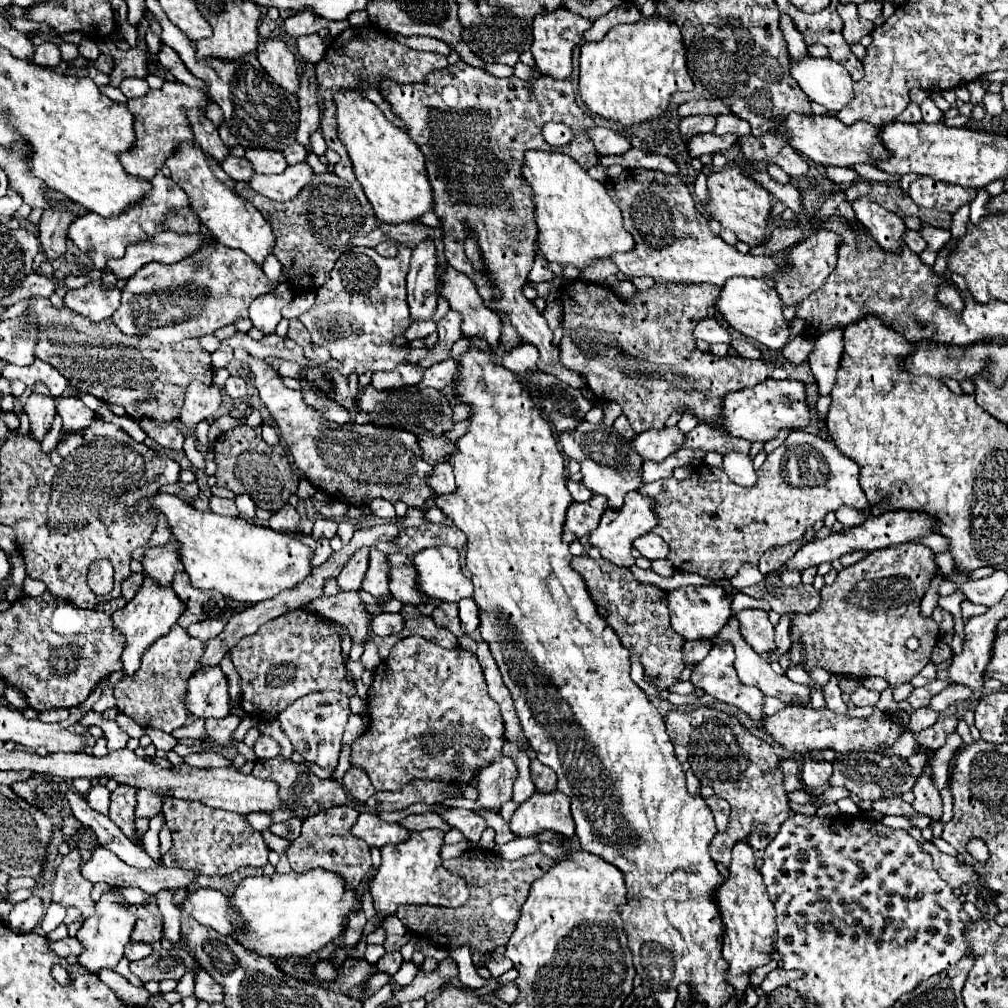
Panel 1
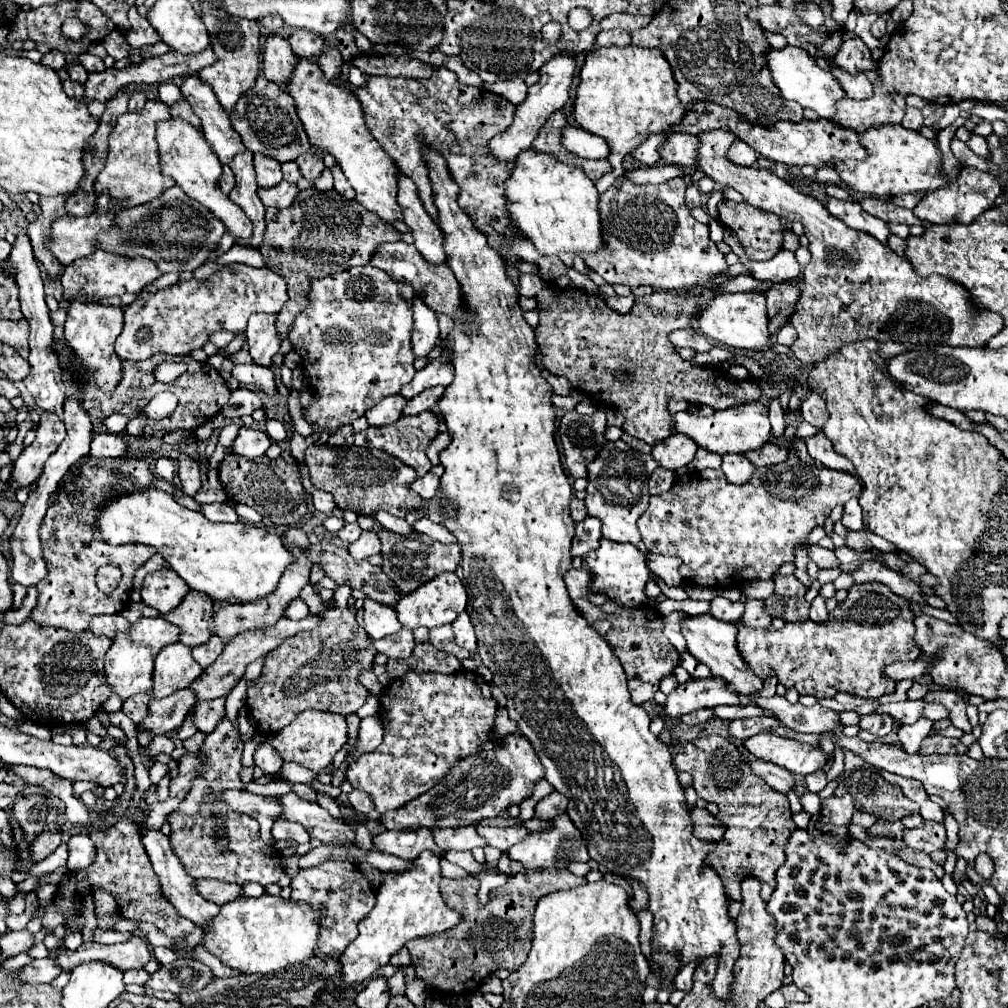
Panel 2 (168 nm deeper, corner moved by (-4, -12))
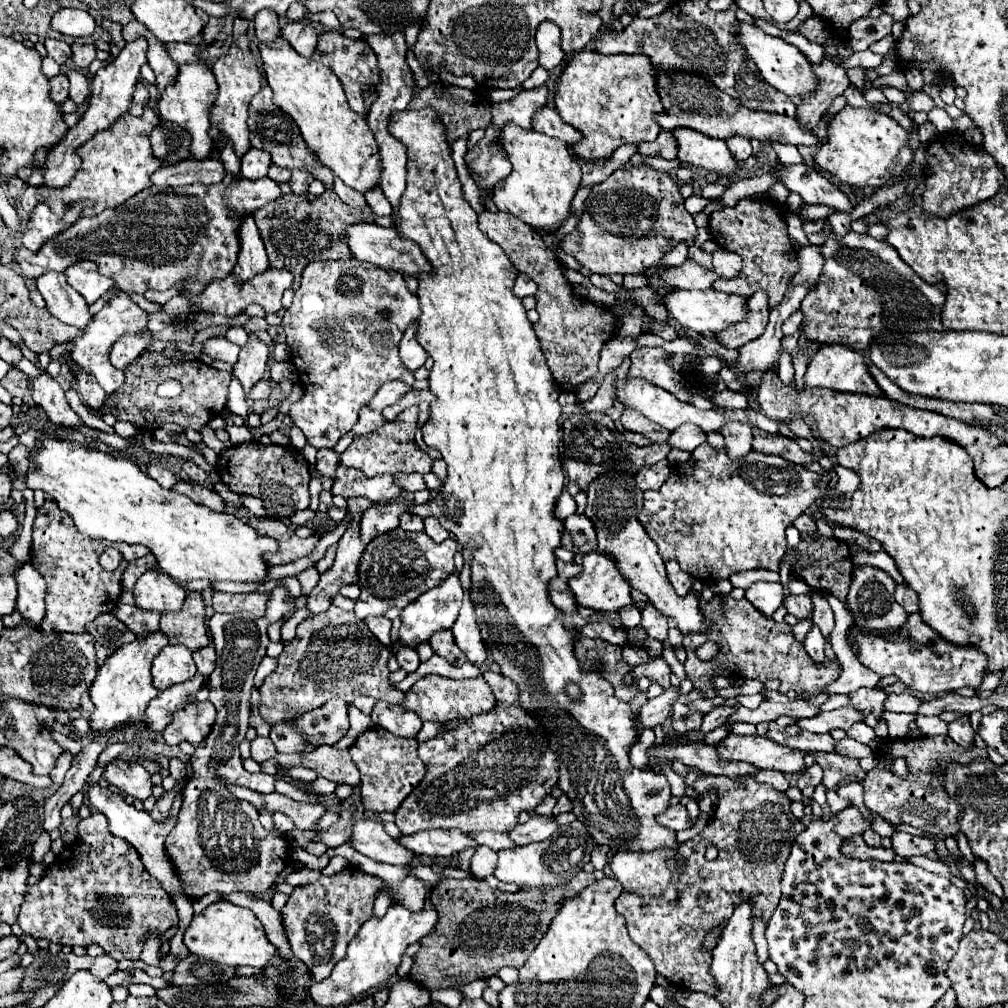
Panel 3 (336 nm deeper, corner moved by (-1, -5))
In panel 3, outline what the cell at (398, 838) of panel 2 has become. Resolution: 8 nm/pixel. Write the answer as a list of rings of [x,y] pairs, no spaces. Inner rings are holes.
[[[423,830],[401,836],[399,844],[417,856],[453,856],[467,846],[477,846],[467,834],[455,830]]]

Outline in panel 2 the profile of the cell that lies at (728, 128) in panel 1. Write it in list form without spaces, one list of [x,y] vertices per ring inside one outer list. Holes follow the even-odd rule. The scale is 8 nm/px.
[[[708,131],[708,133],[698,135],[700,145],[698,145],[696,167],[704,171],[704,175],[714,179],[716,183],[724,187],[732,187],[738,193],[742,193],[746,203],[758,209],[776,213],[778,217],[800,221],[804,225],[806,237],[810,241],[808,249],[812,253],[812,259],[802,273],[802,281],[804,281],[802,295],[800,295],[794,315],[790,317],[792,327],[798,331],[798,339],[790,349],[800,361],[818,363],[826,359],[828,355],[832,355],[834,351],[838,351],[842,345],[862,341],[862,339],[876,339],[880,343],[880,349],[878,349],[880,355],[884,359],[890,359],[892,355],[900,355],[910,349],[930,349],[930,347],[942,347],[942,345],[984,347],[984,343],[990,337],[1000,333],[1002,317],[990,311],[978,311],[978,309],[974,311],[974,305],[970,303],[970,295],[962,285],[940,275],[920,277],[908,259],[898,257],[894,251],[890,251],[888,245],[880,243],[872,235],[846,227],[840,219],[832,217],[820,201],[798,193],[788,181],[762,168],[734,165],[726,157],[726,151],[734,139],[736,137],[730,131]]]

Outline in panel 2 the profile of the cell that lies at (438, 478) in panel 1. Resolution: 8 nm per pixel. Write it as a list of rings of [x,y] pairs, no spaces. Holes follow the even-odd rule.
[[[426,473],[424,477],[418,477],[410,483],[410,487],[422,497],[422,499],[432,499],[440,487],[440,477],[436,477],[434,473]]]

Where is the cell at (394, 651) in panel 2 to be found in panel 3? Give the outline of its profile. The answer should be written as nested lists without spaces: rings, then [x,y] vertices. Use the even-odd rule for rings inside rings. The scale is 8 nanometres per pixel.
[[[401,648],[401,650],[397,652],[397,662],[399,662],[399,666],[401,666],[403,670],[415,672],[417,666],[419,666],[419,656],[417,656],[415,648]]]

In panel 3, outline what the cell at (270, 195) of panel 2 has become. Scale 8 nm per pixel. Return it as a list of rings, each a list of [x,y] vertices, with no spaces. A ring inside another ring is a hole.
[[[241,178],[231,182],[231,186],[151,186],[119,208],[111,208],[99,216],[79,218],[71,228],[43,244],[39,252],[19,248],[17,260],[23,268],[23,276],[29,278],[37,278],[49,270],[65,272],[65,268],[77,260],[95,260],[101,272],[115,280],[117,288],[139,294],[145,294],[147,290],[167,290],[177,280],[195,274],[197,280],[189,282],[183,288],[183,294],[193,290],[203,292],[203,284],[227,276],[235,266],[235,228],[239,222],[231,214],[231,208],[243,216],[279,196],[281,188],[271,178]]]

